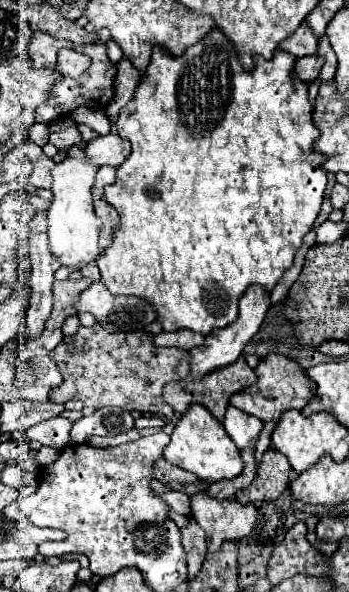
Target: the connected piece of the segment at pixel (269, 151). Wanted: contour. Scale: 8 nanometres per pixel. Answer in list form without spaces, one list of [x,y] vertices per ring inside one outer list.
[[[216,28],[196,42],[186,54],[174,58],[164,54],[160,48],[152,50],[152,60],[148,72],[140,86],[136,88],[134,98],[120,110],[118,116],[118,136],[128,138],[132,144],[132,154],[118,168],[116,182],[104,188],[106,200],[120,214],[120,228],[114,232],[110,246],[98,256],[98,268],[102,282],[110,294],[116,296],[138,296],[146,300],[156,310],[156,322],[162,324],[164,332],[176,332],[188,328],[202,336],[212,334],[216,328],[224,328],[238,318],[238,300],[252,286],[258,284],[266,292],[272,292],[280,282],[284,272],[292,268],[294,256],[302,246],[302,238],[312,230],[312,224],[320,212],[322,196],[326,190],[326,172],[320,168],[324,162],[322,154],[312,152],[314,140],[320,136],[318,128],[312,122],[312,104],[308,102],[308,86],[294,74],[296,58],[282,50],[276,50],[272,60],[260,60],[252,72],[244,72],[230,40]]]

